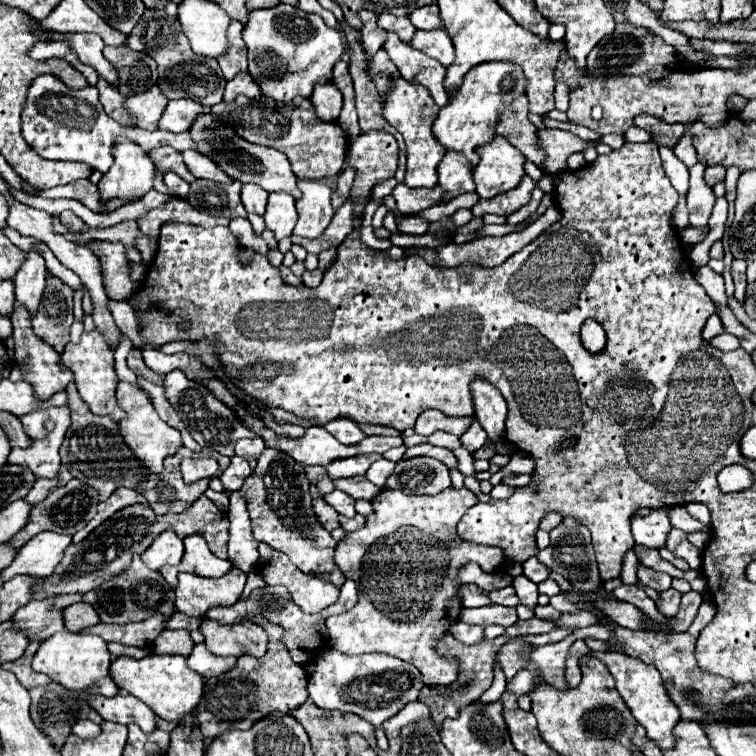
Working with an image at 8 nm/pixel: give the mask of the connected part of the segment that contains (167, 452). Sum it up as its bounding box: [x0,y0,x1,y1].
[116,383,182,473]

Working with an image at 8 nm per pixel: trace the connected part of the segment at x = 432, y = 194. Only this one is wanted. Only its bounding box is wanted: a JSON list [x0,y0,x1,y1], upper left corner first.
[392,183,444,215]

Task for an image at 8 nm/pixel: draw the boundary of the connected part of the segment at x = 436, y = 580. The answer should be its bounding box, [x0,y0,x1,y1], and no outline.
[326,487,506,685]

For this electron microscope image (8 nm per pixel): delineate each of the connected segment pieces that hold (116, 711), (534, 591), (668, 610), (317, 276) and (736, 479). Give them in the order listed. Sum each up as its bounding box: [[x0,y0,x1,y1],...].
[[88,693,156,733],[512,575,538,609],[656,587,682,617],[302,268,323,288],[718,465,752,493]]

